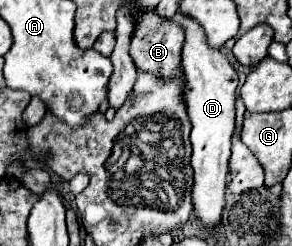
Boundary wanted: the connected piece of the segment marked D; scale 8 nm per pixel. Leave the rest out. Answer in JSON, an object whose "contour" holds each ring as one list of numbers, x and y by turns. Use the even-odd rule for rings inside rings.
{"contour":[[179,17,179,23,185,29,183,45,183,71,185,71,185,101,191,119,191,167,195,171,193,183,193,207,197,217,205,227,215,229,221,223,221,213,225,207,225,187,229,173,231,157,231,135,235,129,235,89,237,89,237,71,231,67,227,57,209,47,201,27,189,17]]}

